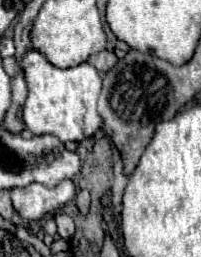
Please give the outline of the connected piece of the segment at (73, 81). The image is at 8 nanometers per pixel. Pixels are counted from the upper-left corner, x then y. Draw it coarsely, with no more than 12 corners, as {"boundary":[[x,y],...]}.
{"boundary":[[31,49],[21,61],[35,135],[83,141],[103,127],[103,81],[81,63],[57,69]]}

